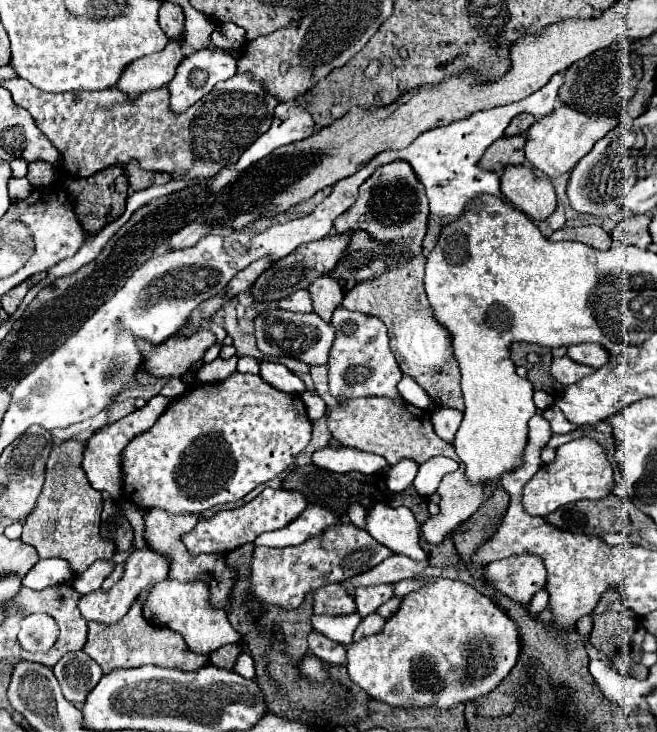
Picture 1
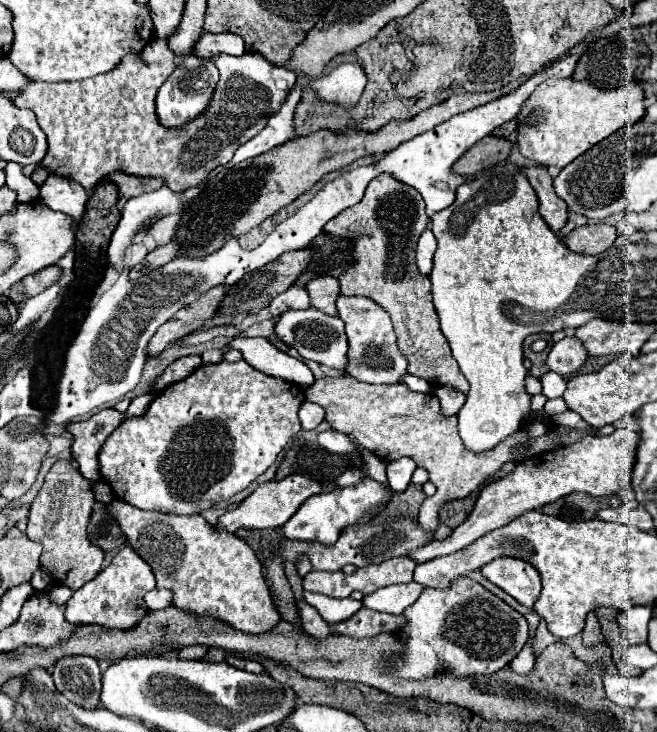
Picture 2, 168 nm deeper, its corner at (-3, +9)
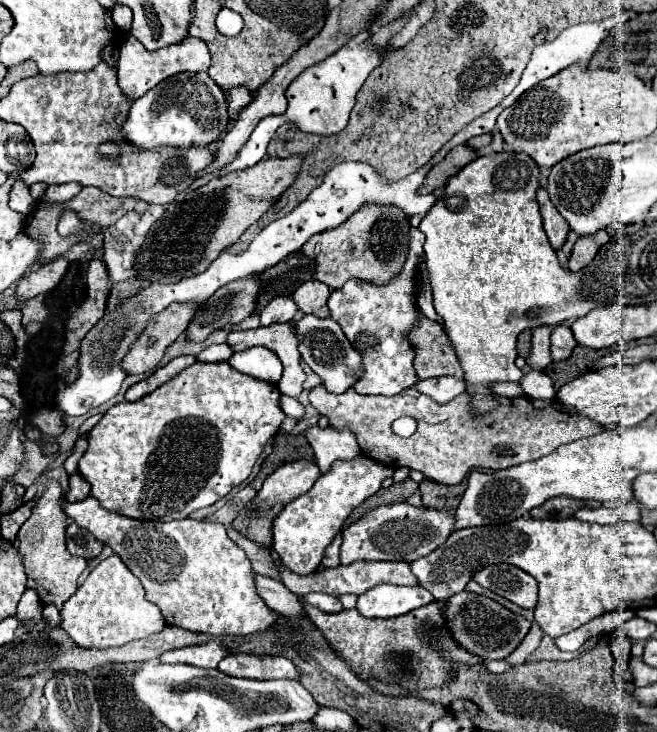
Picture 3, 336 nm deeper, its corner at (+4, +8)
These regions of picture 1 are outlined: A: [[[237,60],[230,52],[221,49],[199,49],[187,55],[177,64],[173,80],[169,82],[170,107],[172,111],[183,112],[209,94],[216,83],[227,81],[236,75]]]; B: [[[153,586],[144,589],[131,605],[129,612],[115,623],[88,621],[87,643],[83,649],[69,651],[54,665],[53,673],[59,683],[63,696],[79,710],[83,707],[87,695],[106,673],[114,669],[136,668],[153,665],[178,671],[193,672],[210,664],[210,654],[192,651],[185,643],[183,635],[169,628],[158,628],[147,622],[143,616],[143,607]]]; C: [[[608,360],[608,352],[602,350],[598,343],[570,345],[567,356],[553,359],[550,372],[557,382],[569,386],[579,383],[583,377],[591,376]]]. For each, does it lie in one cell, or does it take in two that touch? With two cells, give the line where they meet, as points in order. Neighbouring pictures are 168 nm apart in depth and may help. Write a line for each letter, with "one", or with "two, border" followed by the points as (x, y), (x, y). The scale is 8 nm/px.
A: one
B: two, border (82, 650), (99, 665), (103, 674)
C: two, border (565, 356), (575, 362), (587, 364), (595, 368)

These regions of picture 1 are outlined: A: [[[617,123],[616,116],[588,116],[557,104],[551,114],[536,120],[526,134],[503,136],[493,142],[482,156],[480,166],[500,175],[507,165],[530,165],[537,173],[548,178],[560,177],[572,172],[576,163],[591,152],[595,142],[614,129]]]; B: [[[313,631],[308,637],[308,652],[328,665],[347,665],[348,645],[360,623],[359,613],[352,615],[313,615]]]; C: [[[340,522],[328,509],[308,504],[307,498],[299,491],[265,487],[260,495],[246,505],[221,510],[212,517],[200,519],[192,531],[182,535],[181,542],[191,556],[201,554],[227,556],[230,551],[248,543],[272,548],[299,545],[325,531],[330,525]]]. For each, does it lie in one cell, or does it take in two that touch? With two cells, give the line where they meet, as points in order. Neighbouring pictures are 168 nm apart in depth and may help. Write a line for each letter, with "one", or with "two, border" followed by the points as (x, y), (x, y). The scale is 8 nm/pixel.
A: two, border (526, 134), (523, 153), (527, 164)
B: two, border (314, 630), (319, 630), (331, 640), (347, 648)
C: two, border (307, 503), (301, 512), (286, 524), (280, 528), (263, 532), (254, 542)

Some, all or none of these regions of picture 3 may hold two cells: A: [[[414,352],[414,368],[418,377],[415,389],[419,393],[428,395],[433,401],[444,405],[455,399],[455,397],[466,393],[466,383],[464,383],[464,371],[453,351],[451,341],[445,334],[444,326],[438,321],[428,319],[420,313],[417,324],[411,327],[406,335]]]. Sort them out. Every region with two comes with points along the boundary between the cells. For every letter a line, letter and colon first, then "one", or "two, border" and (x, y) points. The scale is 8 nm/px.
A: two, border (418, 380), (442, 375), (450, 375), (463, 380)

